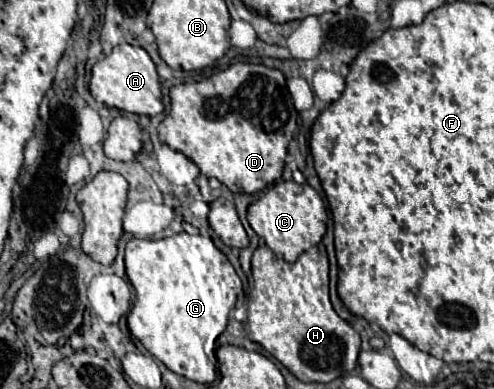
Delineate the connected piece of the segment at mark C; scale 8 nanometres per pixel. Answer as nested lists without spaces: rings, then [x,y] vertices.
[[[281,180],[269,186],[251,206],[247,220],[255,234],[259,236],[261,244],[267,244],[277,258],[285,262],[295,262],[299,254],[317,246],[325,234],[327,210],[321,196],[309,184],[297,184],[293,180]]]

